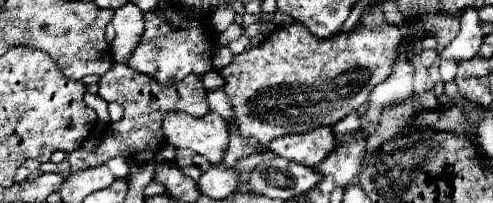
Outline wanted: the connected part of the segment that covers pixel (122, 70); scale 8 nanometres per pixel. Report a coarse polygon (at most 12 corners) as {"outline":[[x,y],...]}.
{"outline":[[113,64],[97,96],[123,118],[91,150],[77,148],[43,172],[135,158],[163,142],[161,116],[209,112],[201,76],[173,86]]}

